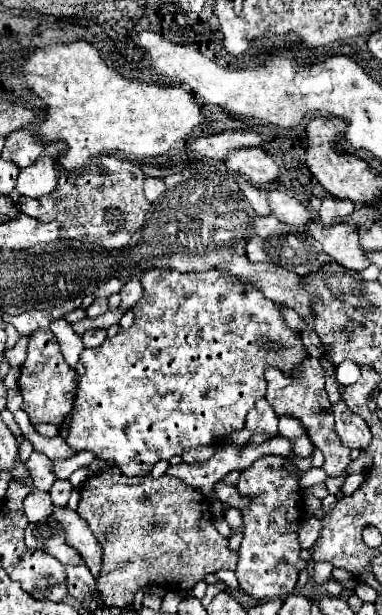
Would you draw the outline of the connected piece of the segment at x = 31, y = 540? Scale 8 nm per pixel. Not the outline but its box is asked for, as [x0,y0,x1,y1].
[25,519,83,565]

